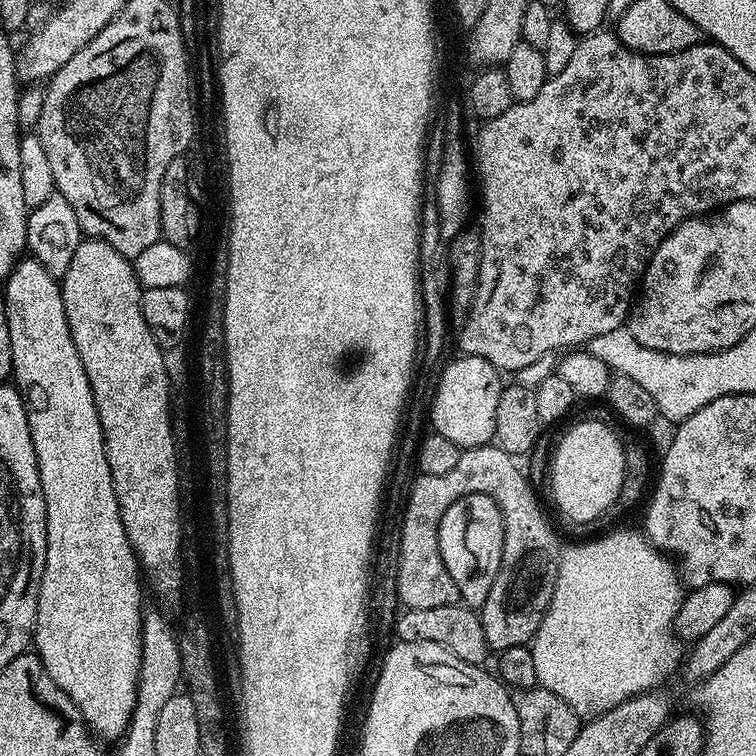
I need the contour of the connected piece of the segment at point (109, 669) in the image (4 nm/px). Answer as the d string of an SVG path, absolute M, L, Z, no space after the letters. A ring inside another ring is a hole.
M21 258L3 281L2 288L12 343L12 376L24 400L46 502L46 558L38 586L34 652L50 678L72 699L85 725L101 741L116 742L123 737L134 714L140 677L144 621L140 608L142 569L122 526L94 394L86 370L82 370L82 358L78 358L78 350L70 338L57 277L51 276L42 262Z

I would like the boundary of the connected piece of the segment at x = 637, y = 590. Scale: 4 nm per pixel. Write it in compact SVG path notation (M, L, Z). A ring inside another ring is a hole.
M612 532L609 536L600 536L597 540L586 541L585 544L572 544L561 551L556 570L556 589L548 612L544 615L542 626L536 632L536 637L532 639L530 645L534 654L534 666L538 669L537 685L550 690L558 698L562 698L562 702L566 702L566 706L573 708L577 716L581 718L600 716L603 712L609 712L614 706L621 704L623 700L629 700L631 696L640 696L644 692L659 689L663 685L660 683L675 668L677 671L681 667L686 656L685 649L680 649L682 644L674 631L676 615L686 595L677 565L660 549L655 548L647 535L637 532Z

